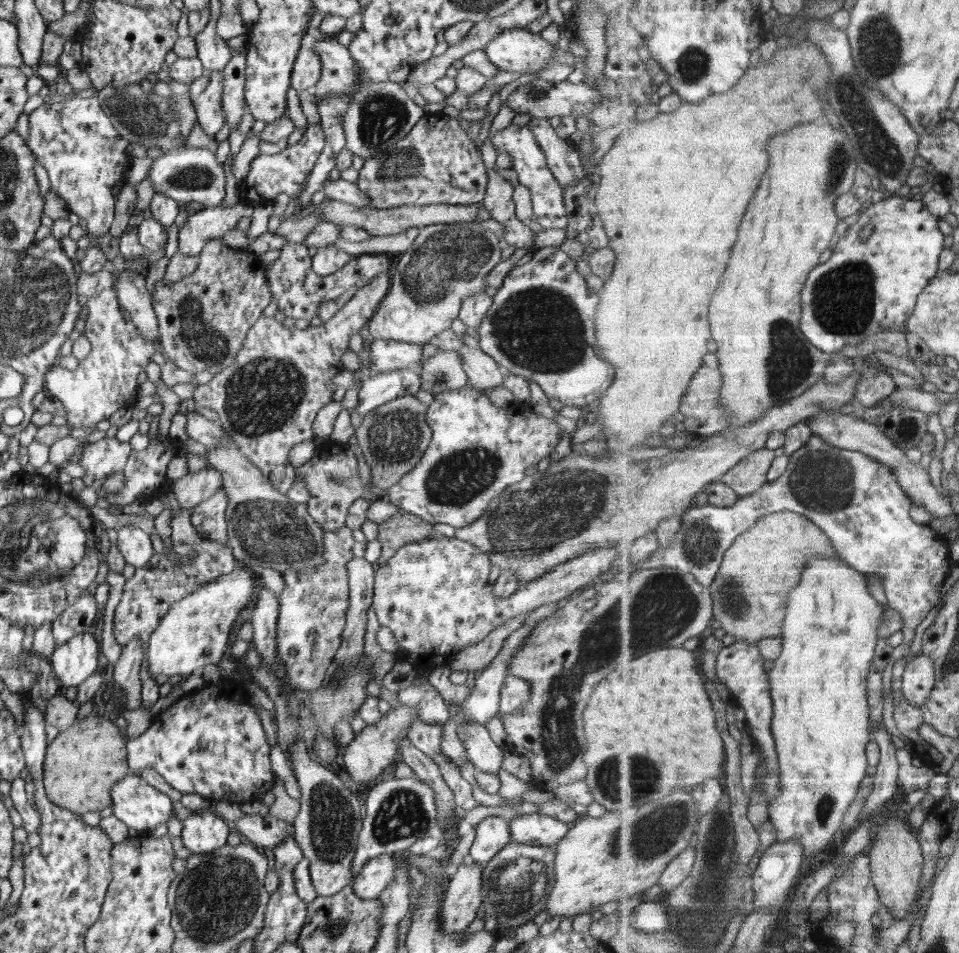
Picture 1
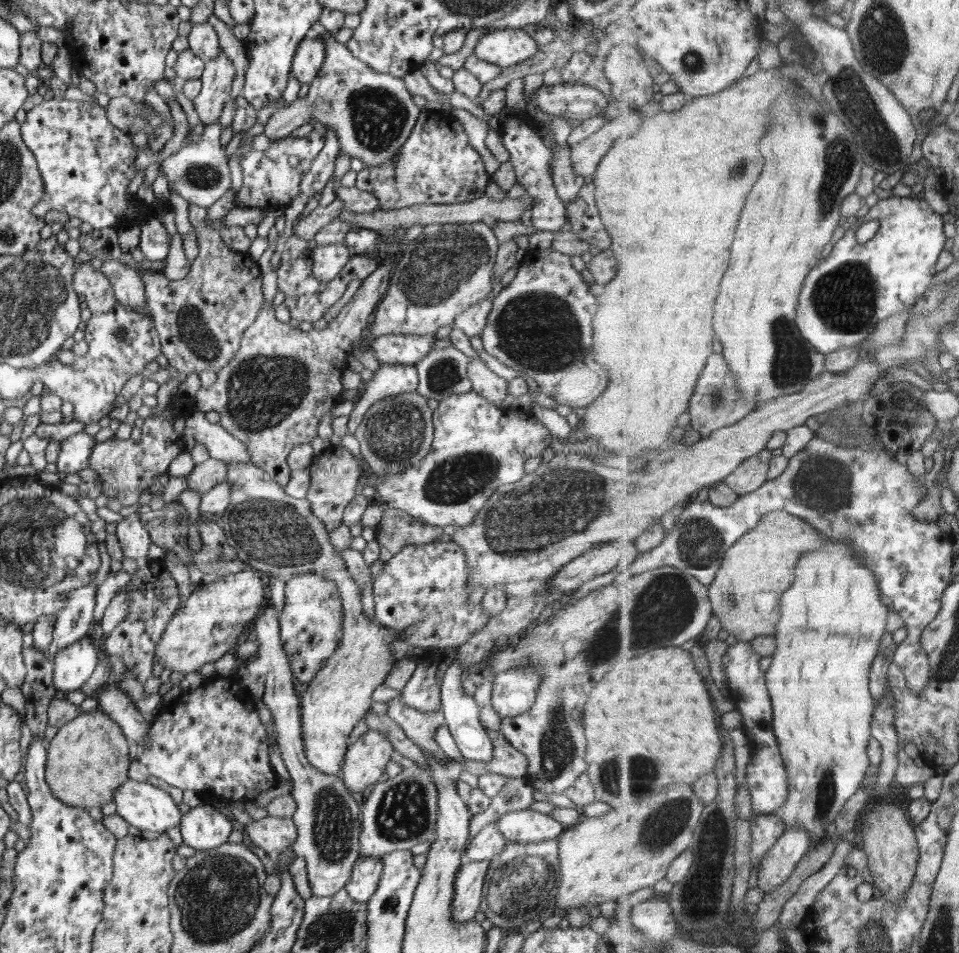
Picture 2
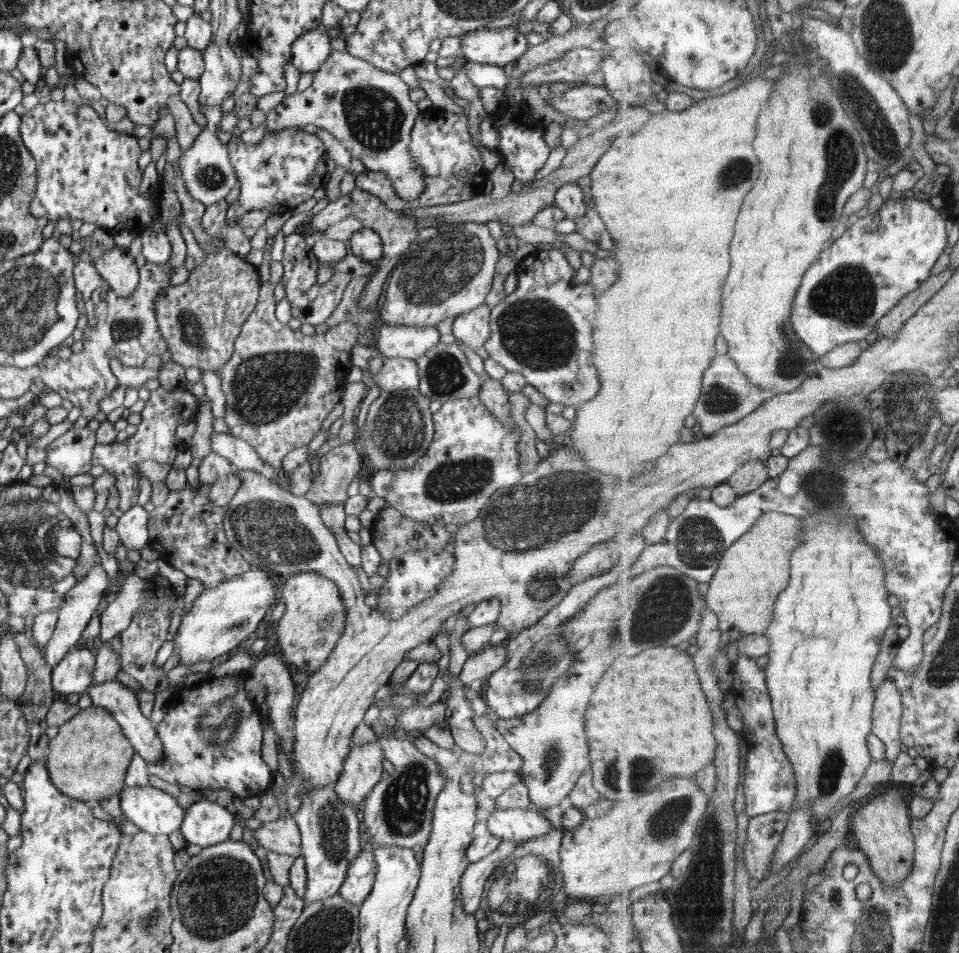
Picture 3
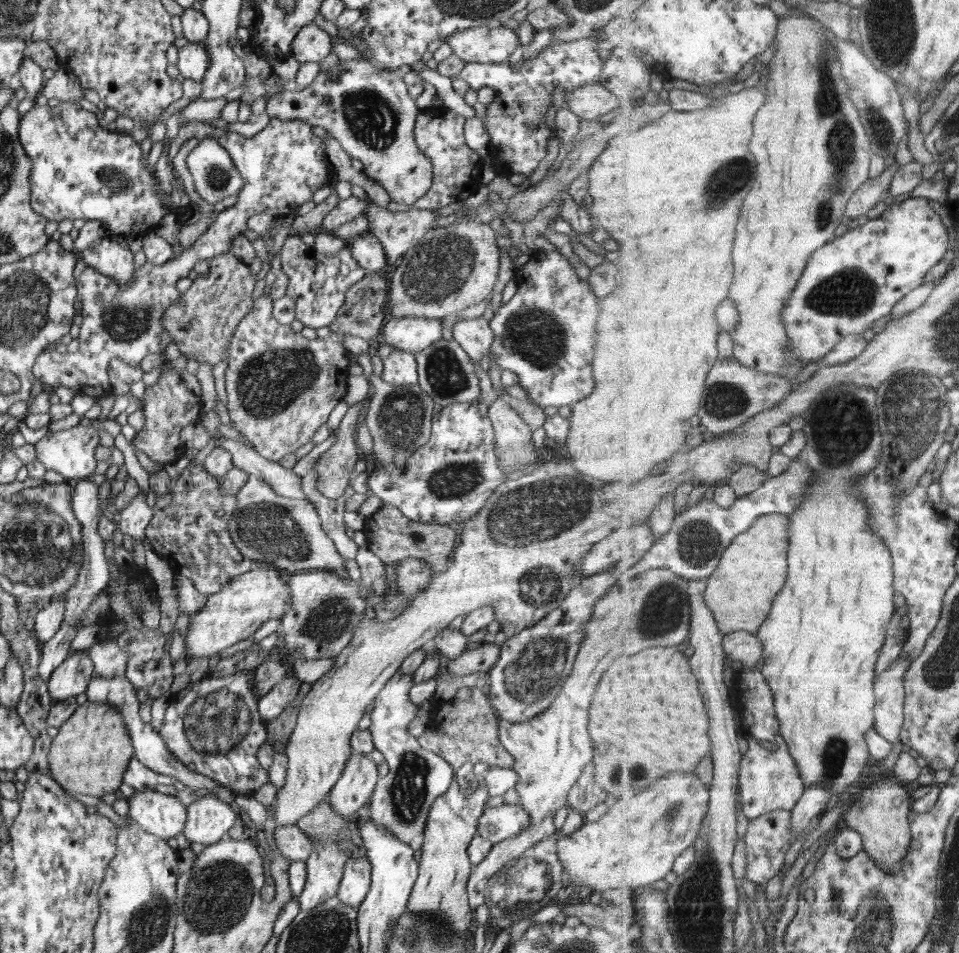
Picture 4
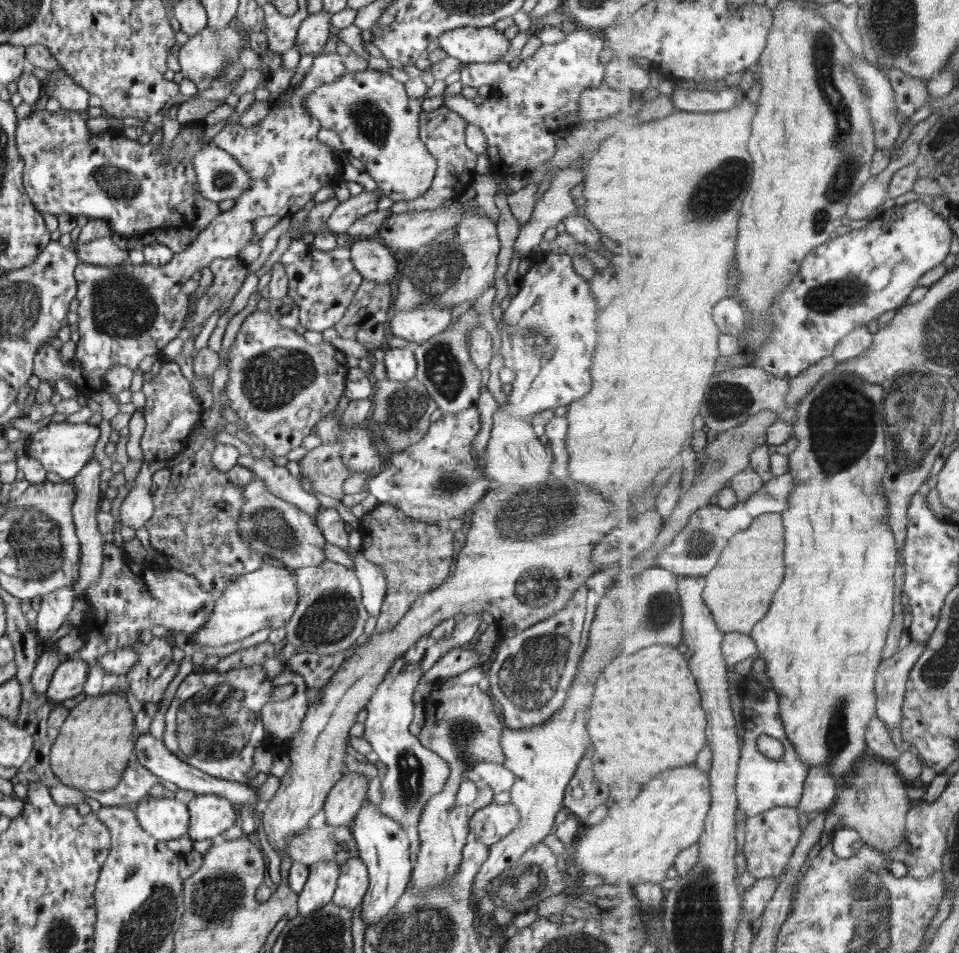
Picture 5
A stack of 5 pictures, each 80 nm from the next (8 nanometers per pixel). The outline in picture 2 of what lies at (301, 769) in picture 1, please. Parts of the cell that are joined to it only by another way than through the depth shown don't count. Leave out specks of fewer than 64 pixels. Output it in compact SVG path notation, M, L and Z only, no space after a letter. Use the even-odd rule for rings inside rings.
M270 600L253 623L259 642L256 660L237 670L236 680L243 693L253 702L263 702L270 709L280 754L294 782L291 791L298 808L294 812L297 838L292 851L305 860L307 877L313 897L330 897L345 888L352 874L354 861L360 849L360 806L344 787L342 778L324 775L312 767L306 759L301 729L301 712L298 692L301 688L294 683L291 664L281 645L279 618Z

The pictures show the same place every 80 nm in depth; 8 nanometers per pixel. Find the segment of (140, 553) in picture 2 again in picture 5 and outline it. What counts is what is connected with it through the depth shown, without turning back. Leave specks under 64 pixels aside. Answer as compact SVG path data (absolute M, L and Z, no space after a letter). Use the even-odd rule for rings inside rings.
M134 486L129 489L120 507L121 524L137 530L145 526L148 519L153 515L155 506L153 494L150 489Z

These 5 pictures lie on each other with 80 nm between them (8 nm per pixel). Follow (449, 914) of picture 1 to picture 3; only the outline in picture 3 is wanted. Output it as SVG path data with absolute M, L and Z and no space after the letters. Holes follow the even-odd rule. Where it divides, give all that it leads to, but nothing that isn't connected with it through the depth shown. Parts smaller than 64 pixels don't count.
M502 841L493 853L482 858L482 860L470 863L461 878L460 904L466 914L476 913L480 909L483 892L487 886L488 877L499 864L509 857L521 842Z

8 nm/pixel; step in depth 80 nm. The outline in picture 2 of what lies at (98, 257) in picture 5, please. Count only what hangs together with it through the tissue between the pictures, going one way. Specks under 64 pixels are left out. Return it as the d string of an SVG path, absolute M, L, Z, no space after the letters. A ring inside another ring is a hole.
M106 260L99 268L112 285L114 299L130 310L149 314L146 290L140 271L119 260Z

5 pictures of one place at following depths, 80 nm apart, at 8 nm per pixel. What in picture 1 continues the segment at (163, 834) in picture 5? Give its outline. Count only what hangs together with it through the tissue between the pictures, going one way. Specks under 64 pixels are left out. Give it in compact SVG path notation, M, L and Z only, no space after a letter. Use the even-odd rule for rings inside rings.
M129 774L110 789L113 815L136 831L167 824L172 817L172 802L140 776Z

